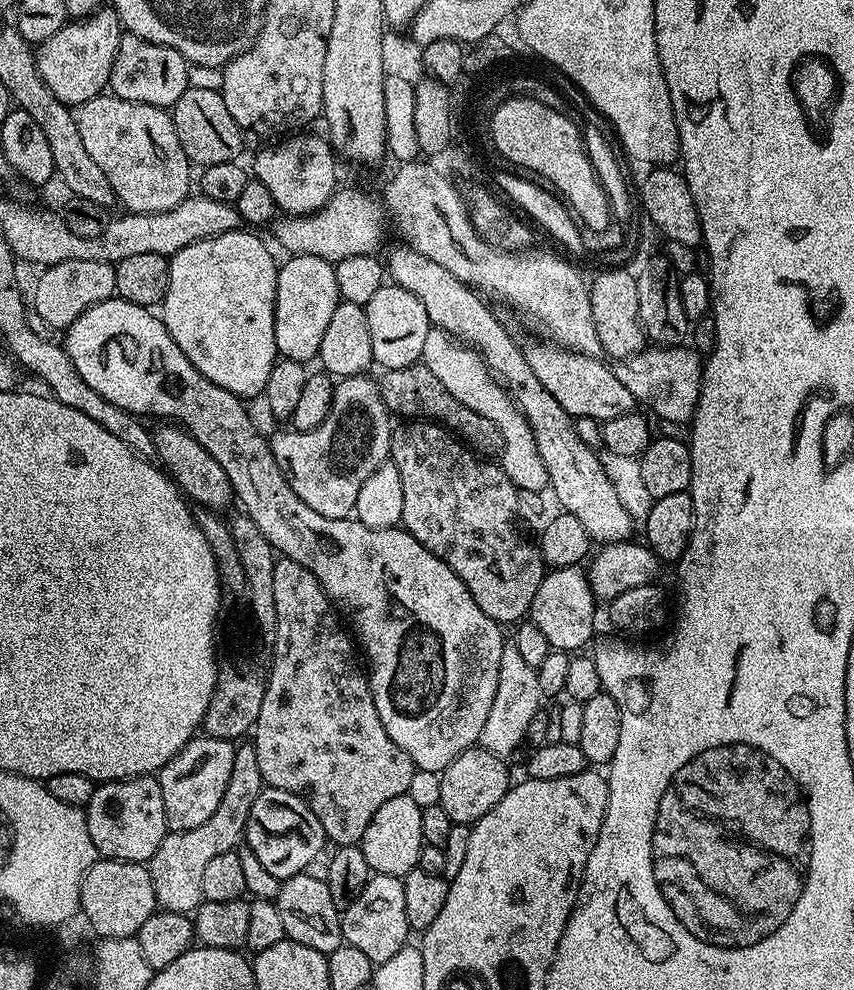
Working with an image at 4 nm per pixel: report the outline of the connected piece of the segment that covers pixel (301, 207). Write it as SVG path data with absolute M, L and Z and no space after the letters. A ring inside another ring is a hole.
M302 132L294 134L280 141L265 145L254 158L255 179L260 180L264 186L273 195L275 204L279 211L287 215L308 215L320 209L326 201L332 197L336 191L336 164L338 160L335 152L332 151L331 143L325 137L318 137L310 134L311 132Z

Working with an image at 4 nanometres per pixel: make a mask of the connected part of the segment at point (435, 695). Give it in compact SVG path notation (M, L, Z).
M119 298L98 302L94 306L90 306L90 310L86 310L80 315L63 333L64 353L70 358L70 362L74 362L74 370L78 370L78 374L82 374L82 382L86 382L86 386L91 386L93 390L98 390L98 394L102 394L102 398L106 398L106 402L114 402L114 406L122 406L122 410L132 412L141 418L164 416L160 418L187 428L191 436L198 438L198 442L202 442L203 448L218 461L218 466L222 466L222 470L226 470L226 478L230 478L230 486L235 499L238 504L240 500L241 506L244 507L241 509L252 519L254 526L258 526L258 530L262 530L266 542L270 542L270 546L283 559L298 562L298 566L306 566L306 570L310 570L310 574L314 574L314 578L320 580L320 585L324 587L324 593L328 595L329 601L335 607L337 604L348 615L347 623L350 628L350 623L352 623L351 631L354 633L363 655L364 652L368 655L366 668L370 673L374 706L378 706L378 718L382 718L382 722L386 726L386 734L390 734L390 738L394 738L394 742L398 742L398 746L402 746L402 750L406 750L406 754L410 754L410 758L417 768L431 772L443 772L450 762L454 762L454 758L458 758L466 749L473 747L482 734L482 726L485 725L486 716L490 711L490 706L493 705L495 691L498 687L499 662L506 645L506 636L500 633L503 632L501 625L486 614L482 614L478 602L474 602L474 598L470 598L470 590L466 590L466 586L460 581L458 574L454 574L454 570L450 570L450 566L446 566L446 562L442 562L437 556L430 554L430 550L426 550L426 546L422 546L422 542L418 542L409 532L405 532L403 527L374 530L370 526L362 526L362 522L355 518L347 520L322 518L322 514L318 514L318 510L310 510L310 506L306 506L306 502L302 502L302 498L298 498L298 494L294 494L294 490L282 474L278 462L274 462L269 437L263 436L256 429L251 414L244 409L245 401L241 397L230 394L230 390L222 390L222 386L214 386L214 382L210 382L210 378L202 375L194 366L194 362L190 362L190 358L186 358L186 354L182 354L178 342L174 342L174 338L170 338L170 330L166 330L163 319L157 313L155 316L154 313L155 311L144 308L140 304Z

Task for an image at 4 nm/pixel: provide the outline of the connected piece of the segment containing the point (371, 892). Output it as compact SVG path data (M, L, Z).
M373 875L366 887L343 909L340 929L344 943L362 950L373 965L380 965L409 943L410 929L406 922L406 894L399 876Z

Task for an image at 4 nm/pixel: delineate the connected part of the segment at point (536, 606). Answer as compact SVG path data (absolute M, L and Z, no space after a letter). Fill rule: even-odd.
M583 567L553 568L545 575L542 586L538 586L538 594L534 594L530 620L546 634L549 649L572 654L593 639L592 619L596 616L596 604L598 597L588 585L588 573Z

